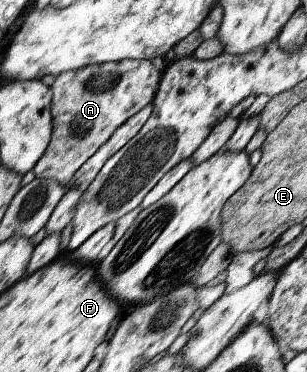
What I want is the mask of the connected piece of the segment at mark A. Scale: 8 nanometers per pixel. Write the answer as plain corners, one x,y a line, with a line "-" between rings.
123,59
61,73
50,86
52,137
33,168
35,176
56,180
67,188
75,172
109,140
115,129
152,102
161,77
162,73
149,59

